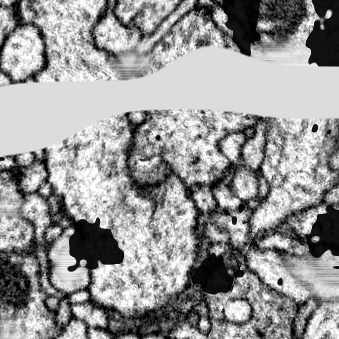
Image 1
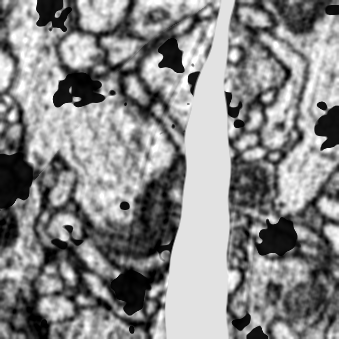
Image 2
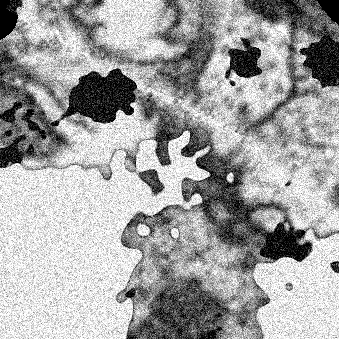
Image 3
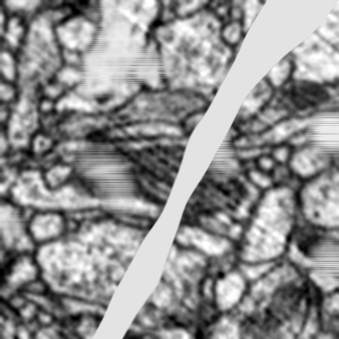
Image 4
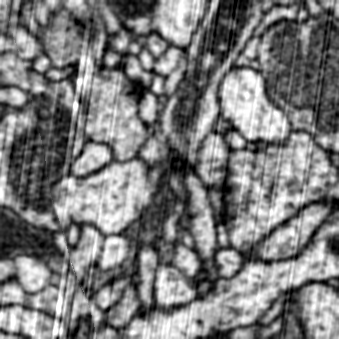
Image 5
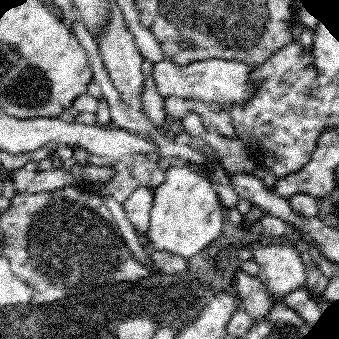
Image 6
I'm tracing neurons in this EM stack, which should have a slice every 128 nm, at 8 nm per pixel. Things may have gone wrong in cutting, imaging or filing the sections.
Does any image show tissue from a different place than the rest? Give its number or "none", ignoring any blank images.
3

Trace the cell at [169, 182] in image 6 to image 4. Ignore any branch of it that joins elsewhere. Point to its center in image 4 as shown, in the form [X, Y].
[129, 6]

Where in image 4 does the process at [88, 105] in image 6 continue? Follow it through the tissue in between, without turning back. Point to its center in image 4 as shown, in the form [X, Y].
[306, 162]

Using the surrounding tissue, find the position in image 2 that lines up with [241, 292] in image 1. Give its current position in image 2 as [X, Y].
[274, 277]

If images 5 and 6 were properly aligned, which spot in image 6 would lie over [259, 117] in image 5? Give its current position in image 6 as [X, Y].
[200, 82]

